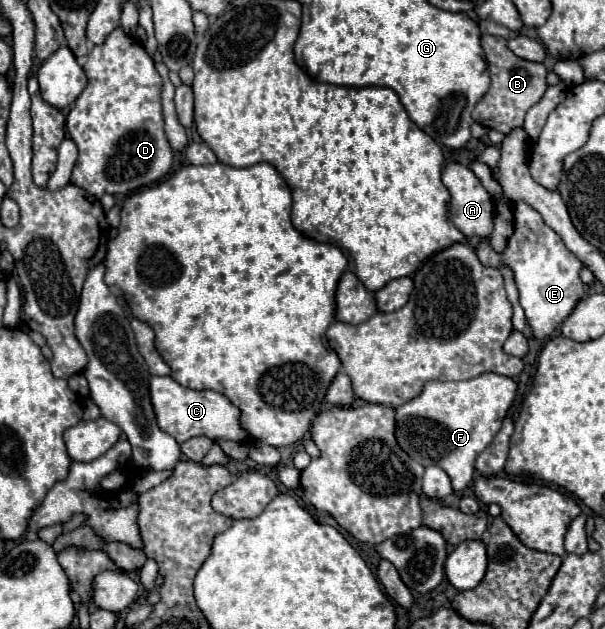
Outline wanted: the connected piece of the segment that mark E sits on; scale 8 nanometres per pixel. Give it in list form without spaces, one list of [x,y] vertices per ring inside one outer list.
[[[515,203],[513,217],[515,227],[513,235],[509,237],[507,251],[495,253],[489,243],[479,243],[477,257],[483,265],[499,267],[499,263],[503,261],[513,269],[519,287],[519,303],[525,309],[525,317],[535,337],[547,337],[573,311],[575,303],[585,293],[585,285],[579,279],[579,269],[583,267],[583,263],[563,245],[561,237],[557,237],[557,233],[543,223],[541,215],[533,207]]]

